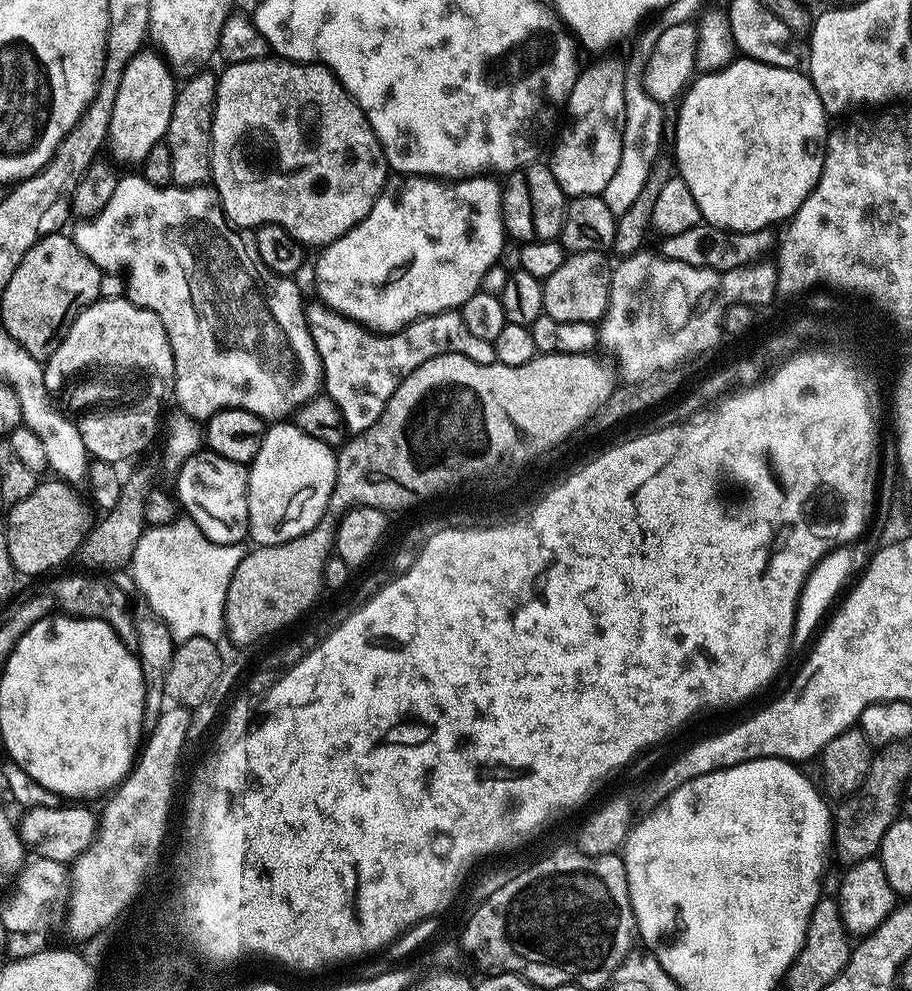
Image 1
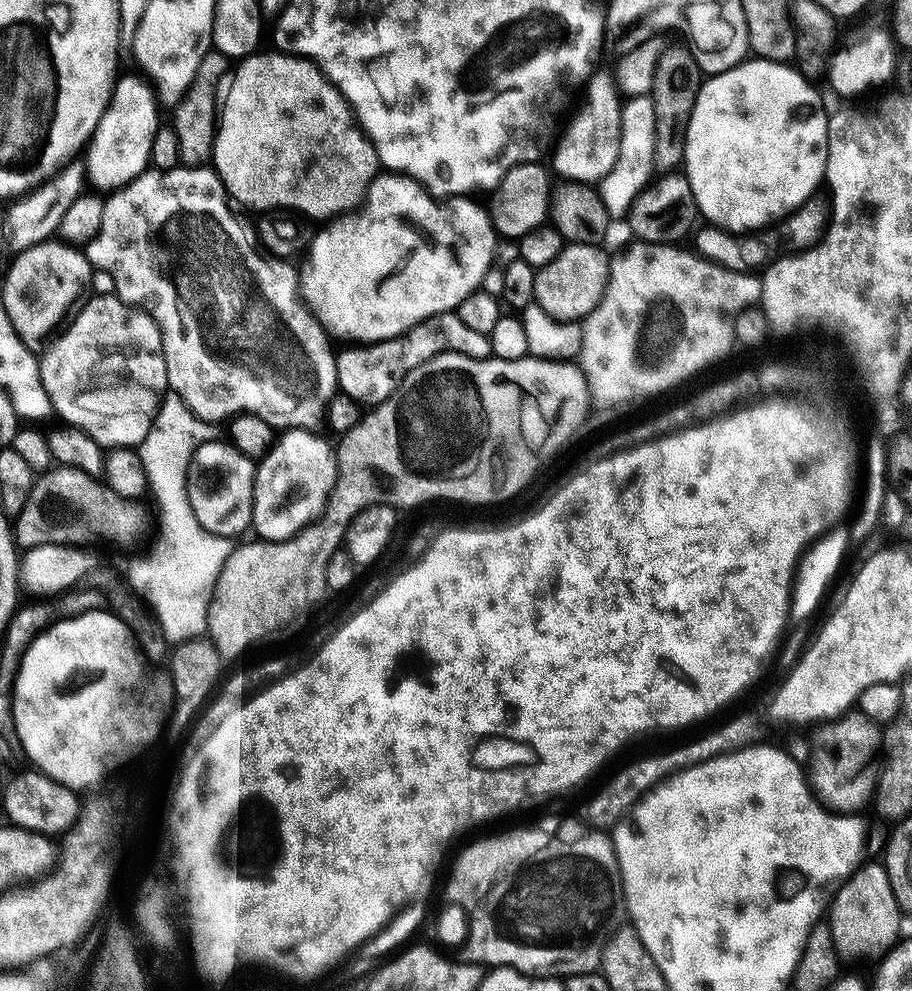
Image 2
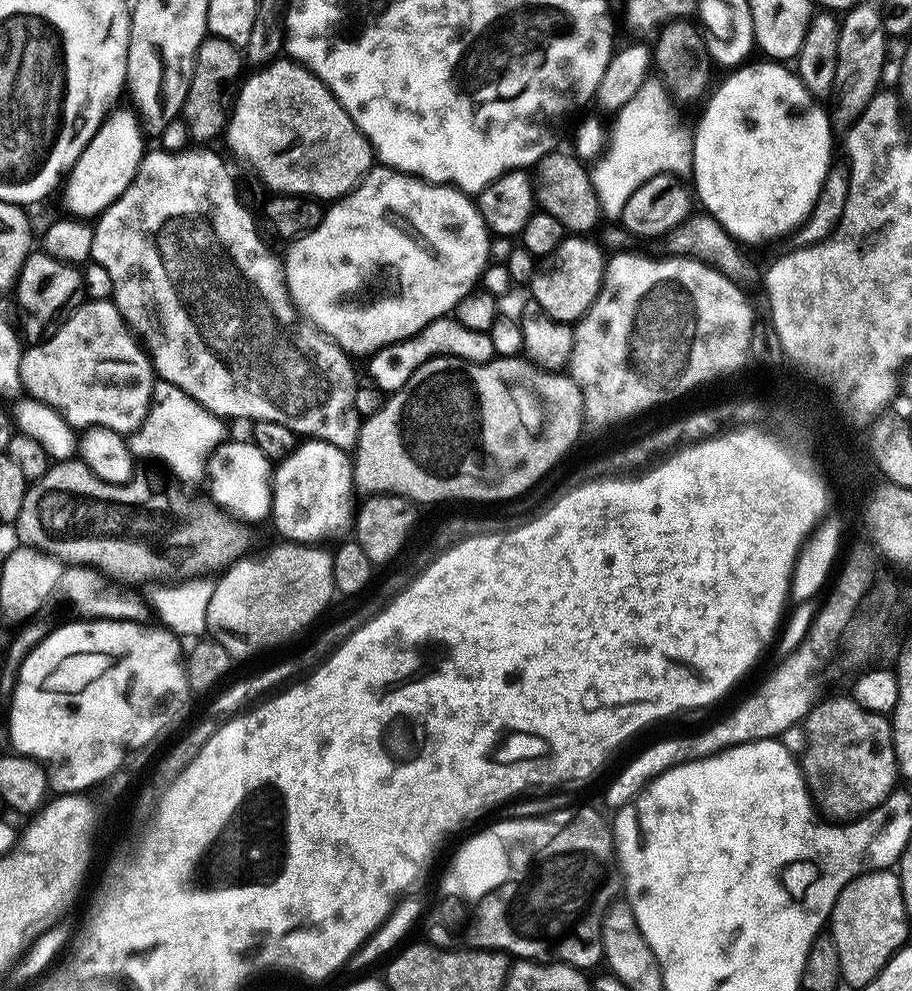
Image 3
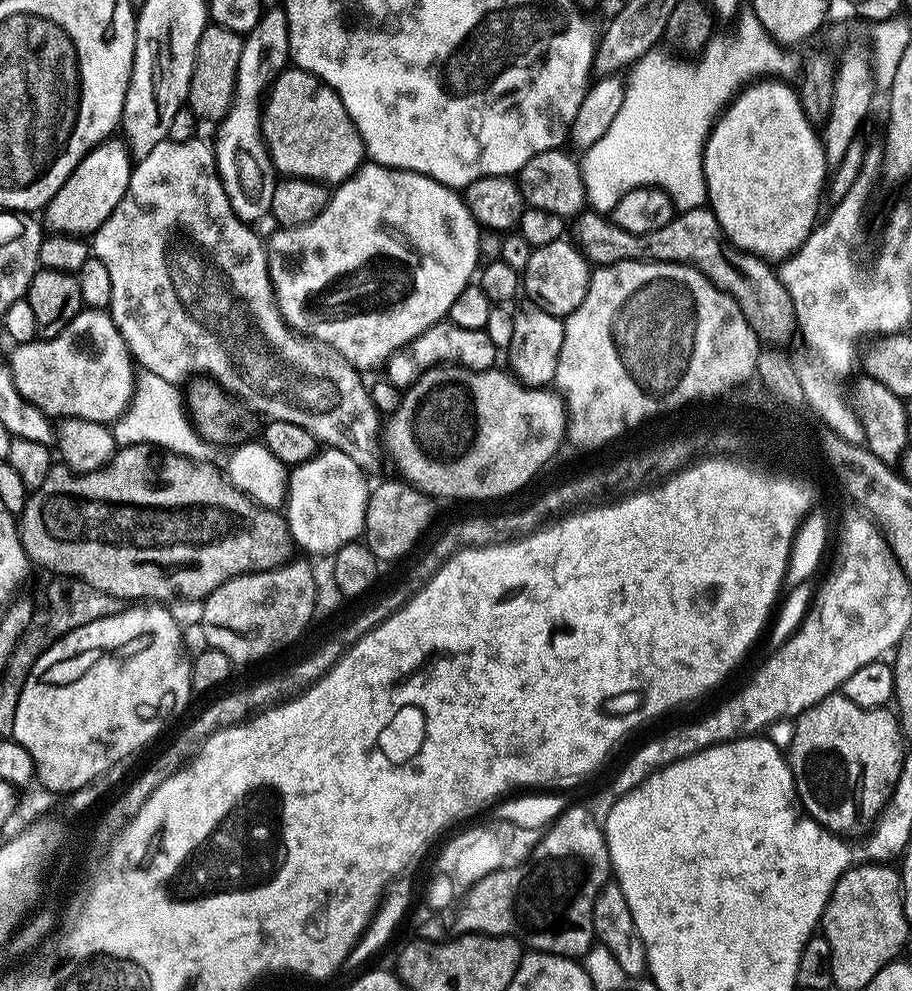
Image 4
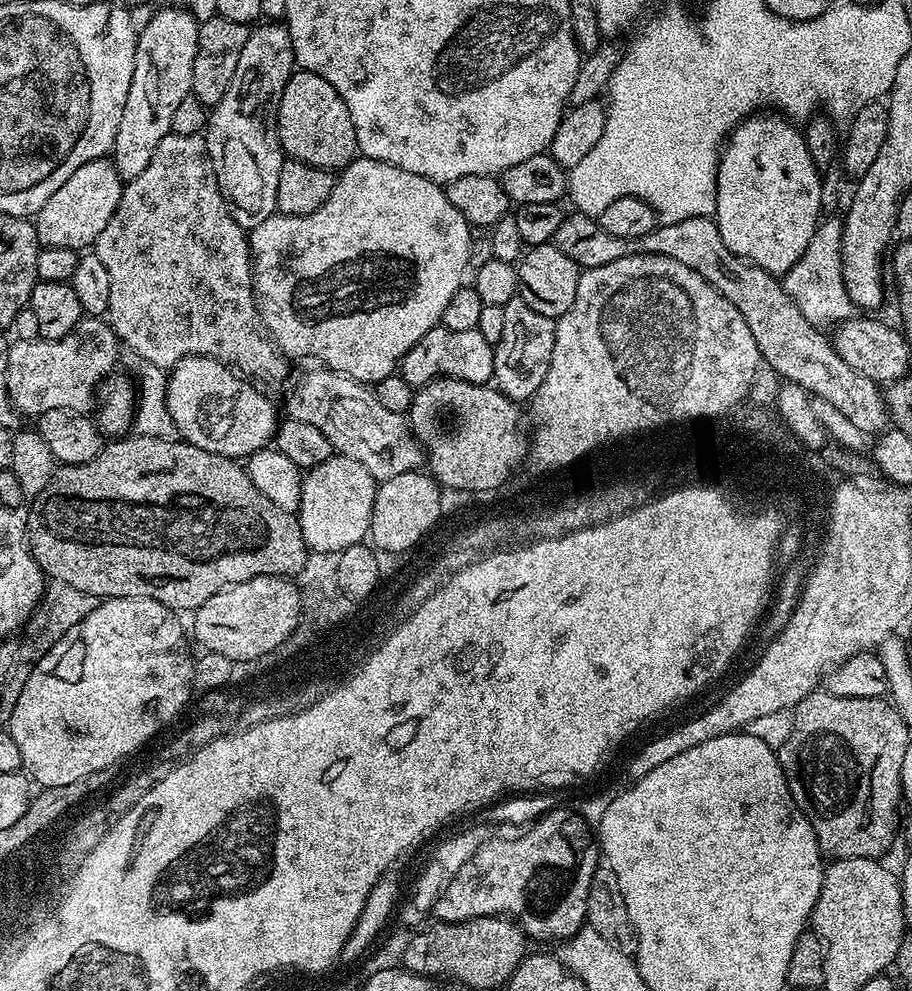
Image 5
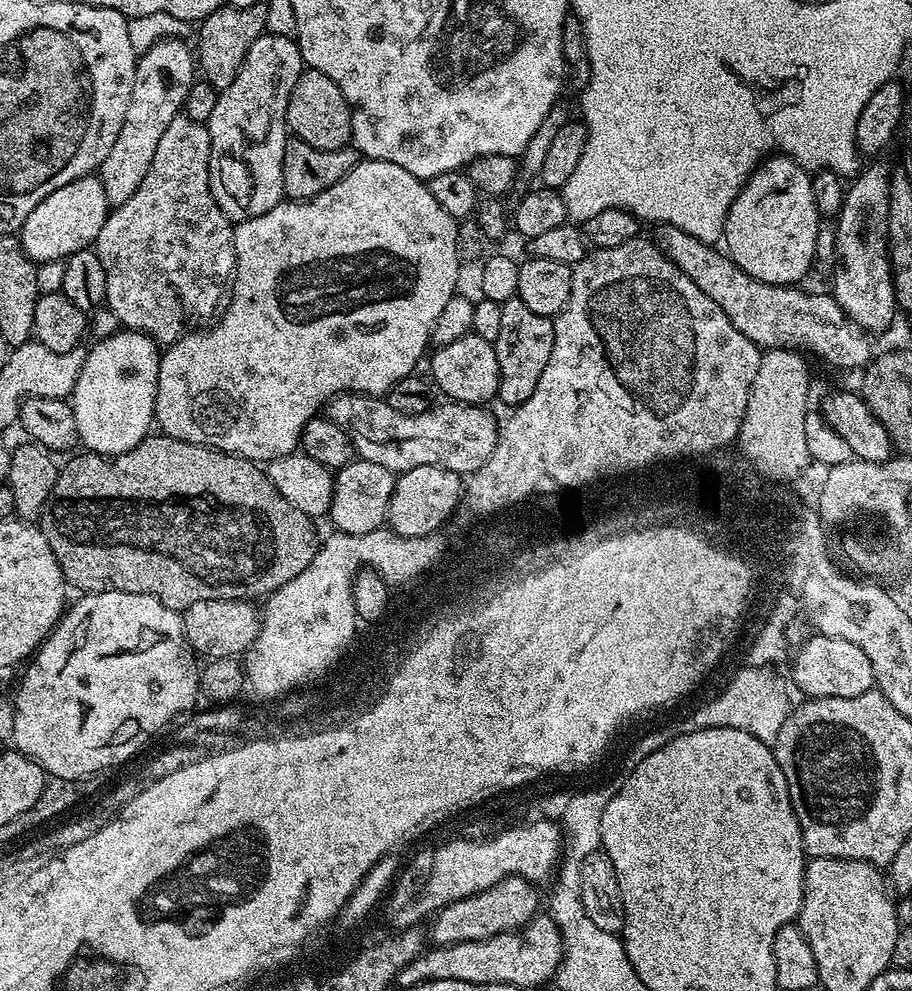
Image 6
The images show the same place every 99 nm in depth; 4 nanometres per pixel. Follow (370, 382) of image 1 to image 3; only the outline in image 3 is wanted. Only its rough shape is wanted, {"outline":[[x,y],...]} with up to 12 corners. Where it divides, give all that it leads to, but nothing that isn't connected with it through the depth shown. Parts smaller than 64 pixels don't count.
{"outline":[[451,315],[366,360],[369,381],[394,393],[435,356],[484,364],[489,333]]}

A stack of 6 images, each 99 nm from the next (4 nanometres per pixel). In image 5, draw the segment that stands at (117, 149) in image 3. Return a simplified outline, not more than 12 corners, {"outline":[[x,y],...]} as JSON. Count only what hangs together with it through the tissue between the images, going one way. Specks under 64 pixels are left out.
{"outline":[[111,159],[78,166],[34,217],[46,248],[91,249],[118,206]]}

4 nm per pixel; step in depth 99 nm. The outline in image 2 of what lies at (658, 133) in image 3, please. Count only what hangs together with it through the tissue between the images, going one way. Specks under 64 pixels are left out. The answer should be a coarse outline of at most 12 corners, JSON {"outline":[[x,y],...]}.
{"outline":[[623,101],[620,158],[598,183],[609,217],[627,217],[653,179],[654,110]]}

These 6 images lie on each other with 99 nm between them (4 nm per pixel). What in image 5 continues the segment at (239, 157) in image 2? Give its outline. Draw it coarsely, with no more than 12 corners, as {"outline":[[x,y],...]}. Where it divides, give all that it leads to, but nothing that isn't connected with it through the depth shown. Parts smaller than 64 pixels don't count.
{"outline":[[293,71],[274,123],[285,157],[329,170],[357,159],[350,110]]}

